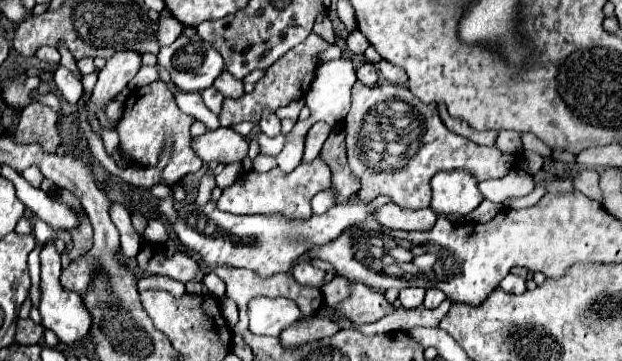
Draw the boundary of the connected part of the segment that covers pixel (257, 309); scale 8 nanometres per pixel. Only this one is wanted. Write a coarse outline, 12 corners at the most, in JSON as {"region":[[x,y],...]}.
{"region":[[254,297],[250,331],[278,337],[308,319],[286,297]]}

